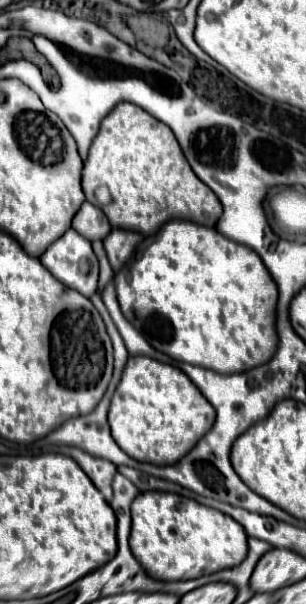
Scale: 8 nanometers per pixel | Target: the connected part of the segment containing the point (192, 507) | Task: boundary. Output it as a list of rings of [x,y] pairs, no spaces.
[[[144,492],[132,502],[130,550],[154,580],[192,580],[234,568],[248,554],[248,536],[230,516],[170,492]]]

